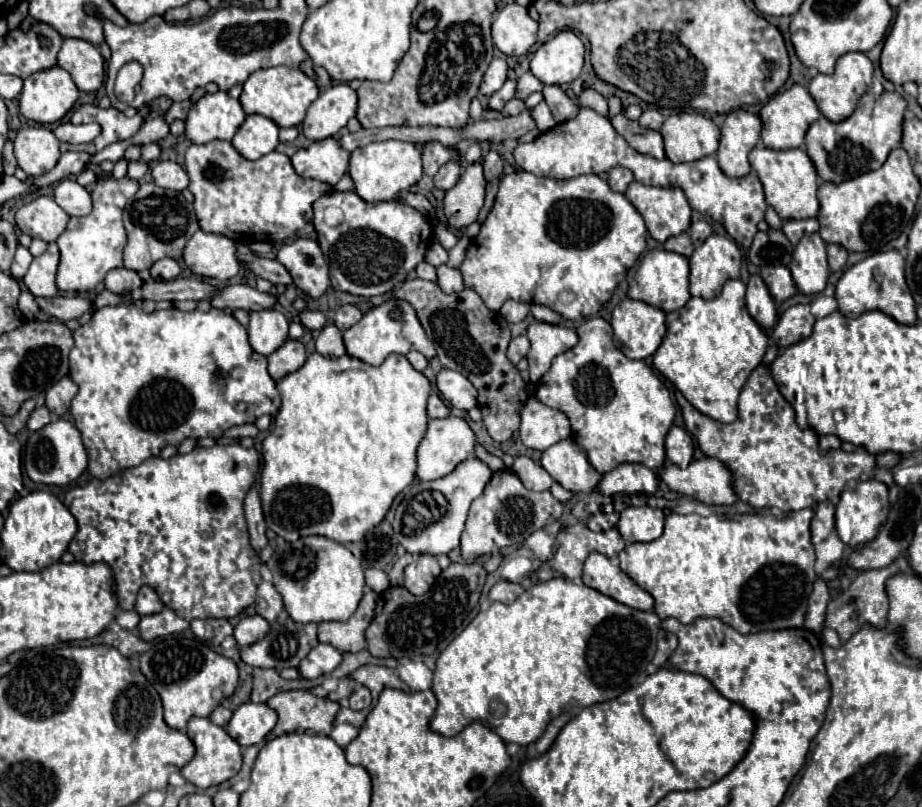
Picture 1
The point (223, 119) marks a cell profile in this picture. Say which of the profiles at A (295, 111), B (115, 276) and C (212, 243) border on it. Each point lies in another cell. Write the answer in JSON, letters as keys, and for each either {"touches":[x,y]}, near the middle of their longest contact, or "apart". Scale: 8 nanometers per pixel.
{"A":{"touches":[242,107]},"B":"apart","C":"apart"}

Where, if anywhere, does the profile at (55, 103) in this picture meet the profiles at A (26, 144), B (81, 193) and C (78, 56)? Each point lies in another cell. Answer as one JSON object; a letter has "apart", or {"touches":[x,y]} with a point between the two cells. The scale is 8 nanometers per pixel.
{"A":{"touches":[39,124]},"B":"apart","C":{"touches":[70,76]}}

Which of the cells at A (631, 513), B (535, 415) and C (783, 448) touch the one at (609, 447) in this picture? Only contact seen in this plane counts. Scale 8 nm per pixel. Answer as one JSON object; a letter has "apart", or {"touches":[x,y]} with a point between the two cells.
{"A":"apart","B":{"touches":[557,409]},"C":{"touches":[676,405]}}

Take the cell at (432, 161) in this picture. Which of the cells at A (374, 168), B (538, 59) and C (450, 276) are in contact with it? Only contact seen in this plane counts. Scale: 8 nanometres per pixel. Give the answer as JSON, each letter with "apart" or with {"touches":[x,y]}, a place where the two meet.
{"A":{"touches":[422,162]},"B":"apart","C":"apart"}

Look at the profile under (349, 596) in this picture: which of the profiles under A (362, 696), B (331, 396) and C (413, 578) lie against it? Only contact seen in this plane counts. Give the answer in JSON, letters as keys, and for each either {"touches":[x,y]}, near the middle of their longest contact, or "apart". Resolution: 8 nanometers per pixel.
{"A":"apart","B":{"touches":[324,536]},"C":"apart"}

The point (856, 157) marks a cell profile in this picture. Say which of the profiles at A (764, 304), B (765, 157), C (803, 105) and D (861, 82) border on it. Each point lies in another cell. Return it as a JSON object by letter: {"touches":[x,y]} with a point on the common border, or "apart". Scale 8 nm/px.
{"A":"apart","B":{"touches":[812,162]},"C":{"touches":[809,128]},"D":{"touches":[846,117]}}

